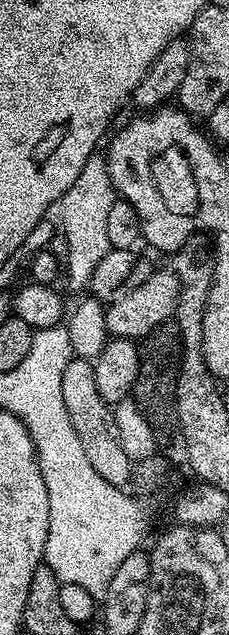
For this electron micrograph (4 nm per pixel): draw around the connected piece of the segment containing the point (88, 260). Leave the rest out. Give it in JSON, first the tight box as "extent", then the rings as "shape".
{"extent":[59,153,115,288],"shape":[[[94,153],[87,157],[87,165],[83,165],[79,177],[71,184],[71,189],[63,193],[59,210],[61,210],[61,227],[65,230],[65,255],[63,251],[63,275],[73,287],[88,288],[91,273],[95,273],[95,265],[103,261],[103,257],[111,250],[107,241],[107,216],[115,198],[109,160],[104,154]]]}

